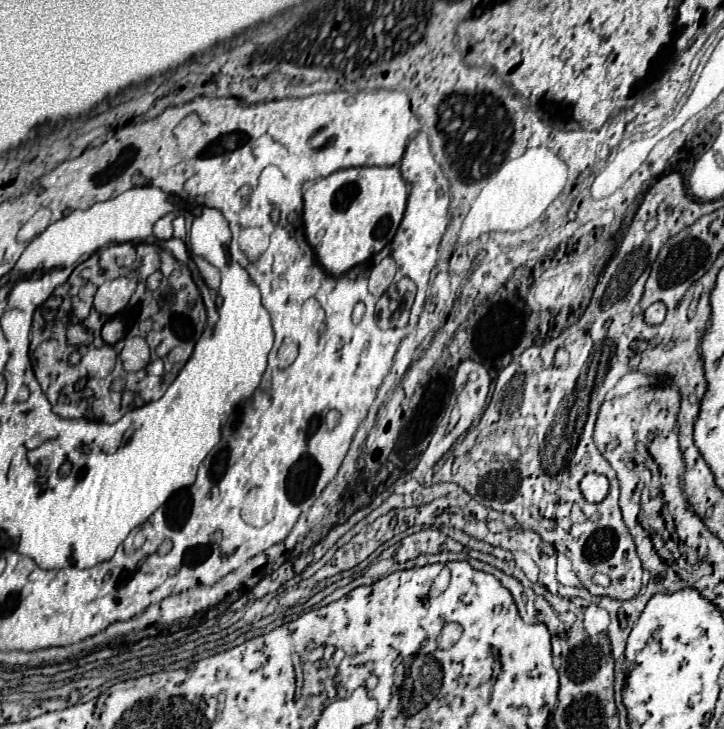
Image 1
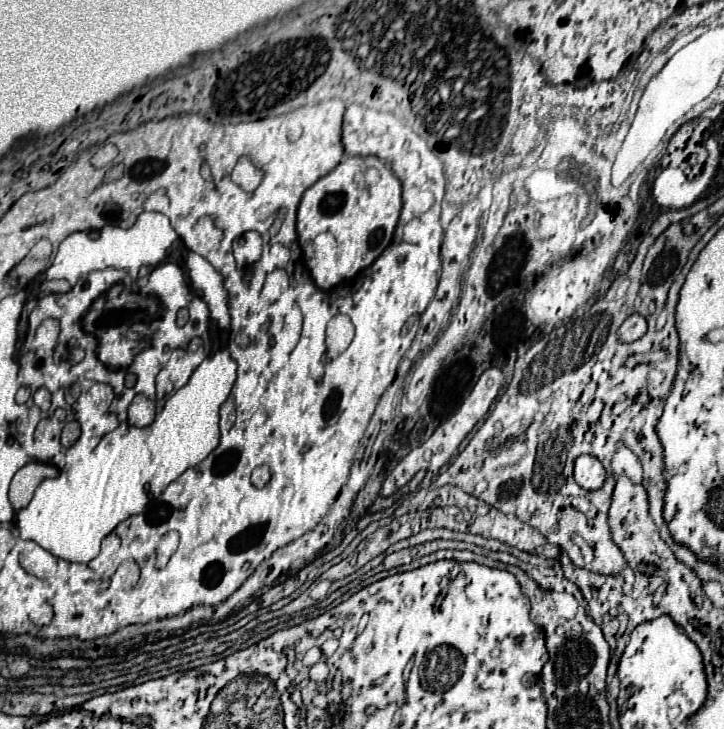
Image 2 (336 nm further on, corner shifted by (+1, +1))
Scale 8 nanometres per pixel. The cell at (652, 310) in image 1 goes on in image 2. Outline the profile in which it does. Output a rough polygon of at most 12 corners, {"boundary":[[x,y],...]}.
{"boundary":[[631,314],[619,328],[623,342],[635,342],[647,332],[647,320]]}

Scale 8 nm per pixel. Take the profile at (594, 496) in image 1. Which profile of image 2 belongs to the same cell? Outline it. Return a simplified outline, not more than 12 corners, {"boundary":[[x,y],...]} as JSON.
{"boundary":[[595,456],[575,460],[575,482],[599,490],[605,468]]}

